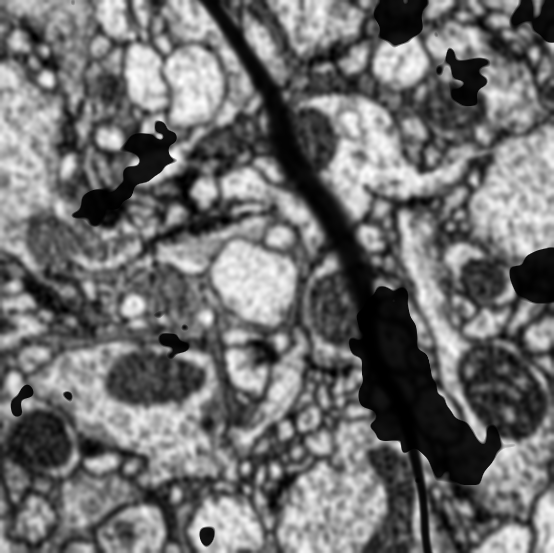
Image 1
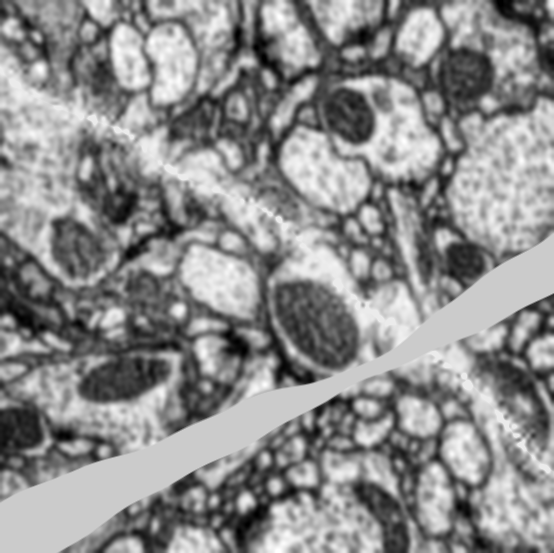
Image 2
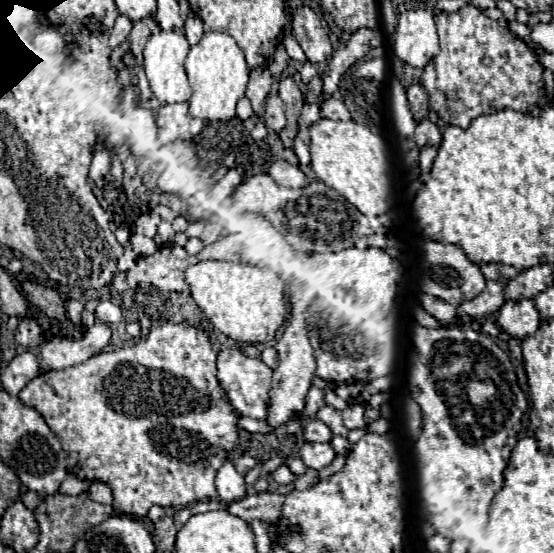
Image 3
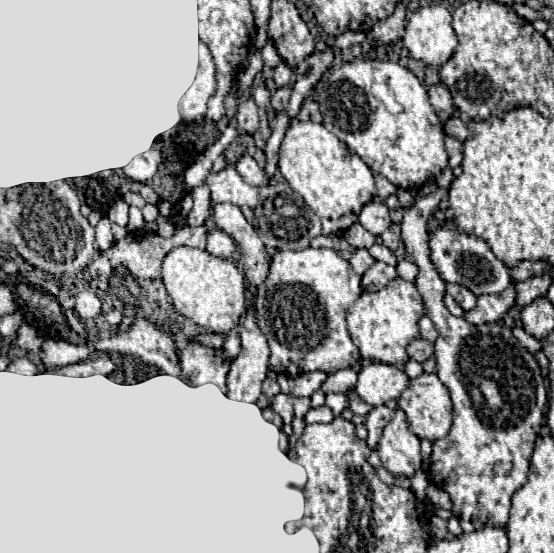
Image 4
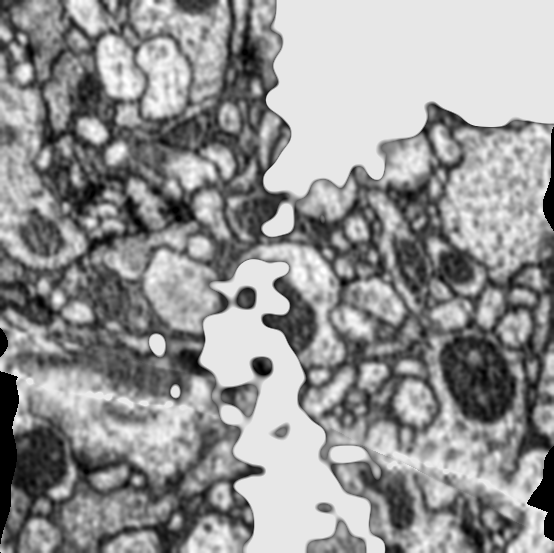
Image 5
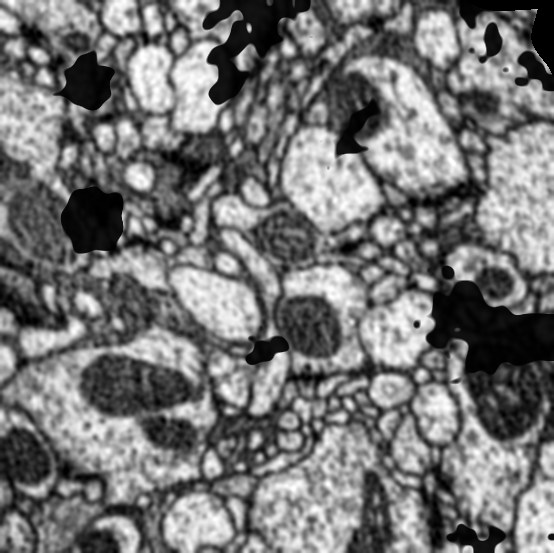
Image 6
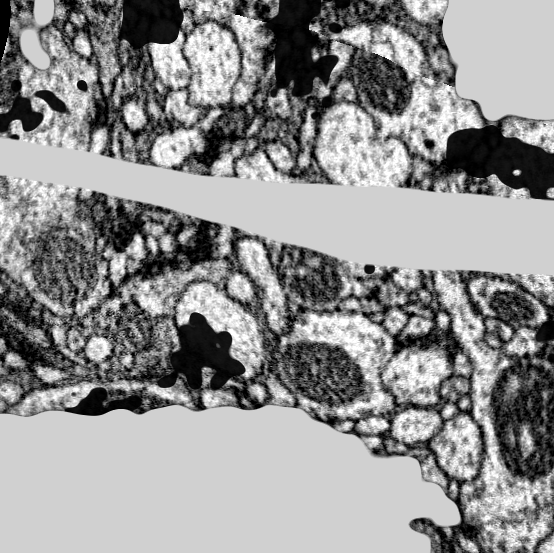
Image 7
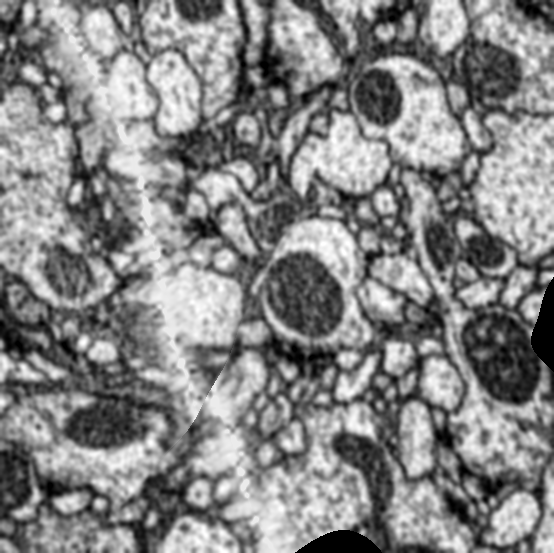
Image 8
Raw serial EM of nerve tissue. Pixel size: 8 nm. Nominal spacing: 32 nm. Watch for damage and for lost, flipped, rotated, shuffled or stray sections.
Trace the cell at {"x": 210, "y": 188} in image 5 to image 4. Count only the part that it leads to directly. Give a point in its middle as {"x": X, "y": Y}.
{"x": 228, "y": 218}

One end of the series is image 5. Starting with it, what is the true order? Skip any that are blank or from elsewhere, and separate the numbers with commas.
5, 8, 2, 1, 7, 4, 6, 3

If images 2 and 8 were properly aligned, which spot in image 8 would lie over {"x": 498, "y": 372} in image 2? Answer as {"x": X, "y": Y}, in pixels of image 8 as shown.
{"x": 492, "y": 320}

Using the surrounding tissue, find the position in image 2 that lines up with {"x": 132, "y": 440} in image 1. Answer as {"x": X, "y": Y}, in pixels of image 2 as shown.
{"x": 101, "y": 431}

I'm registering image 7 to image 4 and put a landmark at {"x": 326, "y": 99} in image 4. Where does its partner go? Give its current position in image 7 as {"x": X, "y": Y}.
{"x": 360, "y": 73}

